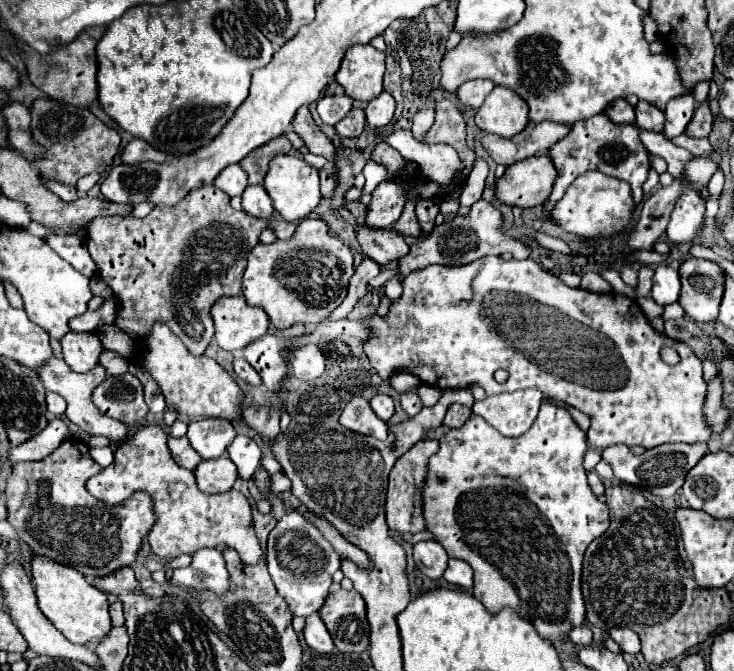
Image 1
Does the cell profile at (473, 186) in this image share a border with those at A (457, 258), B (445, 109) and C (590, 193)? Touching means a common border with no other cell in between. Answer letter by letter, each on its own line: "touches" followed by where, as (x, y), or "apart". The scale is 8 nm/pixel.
A: touches (474, 202)
B: touches (471, 169)
C: apart

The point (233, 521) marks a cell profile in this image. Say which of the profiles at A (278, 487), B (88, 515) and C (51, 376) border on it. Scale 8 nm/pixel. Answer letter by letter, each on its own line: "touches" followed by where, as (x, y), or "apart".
A: apart
B: touches (124, 500)
C: touches (125, 443)

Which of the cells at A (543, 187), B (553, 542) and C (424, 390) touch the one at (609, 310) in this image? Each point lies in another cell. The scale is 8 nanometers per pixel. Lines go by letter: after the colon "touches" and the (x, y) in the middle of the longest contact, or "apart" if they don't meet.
A: apart
B: touches (555, 402)
C: touches (432, 386)

